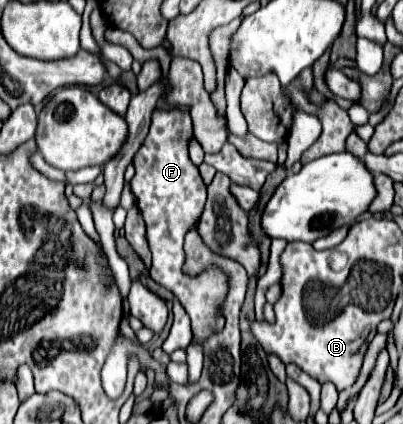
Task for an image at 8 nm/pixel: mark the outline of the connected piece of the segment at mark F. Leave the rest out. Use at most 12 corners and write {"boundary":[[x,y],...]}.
{"boundary":[[155,110],[131,190],[153,254],[203,340],[221,330],[227,276],[181,272],[207,188],[189,160],[189,112]]}

